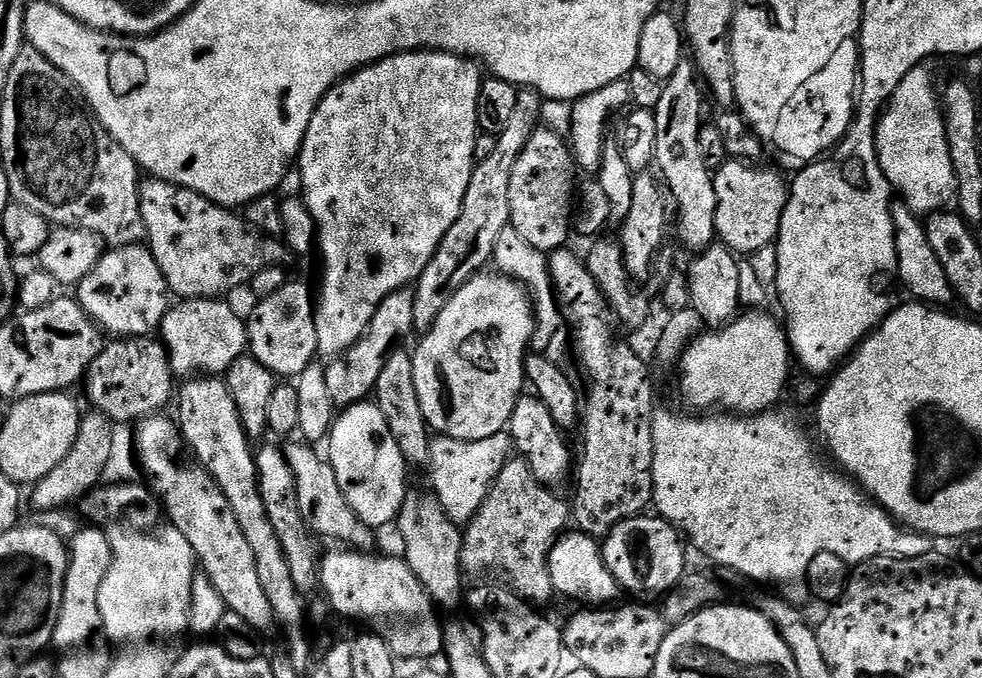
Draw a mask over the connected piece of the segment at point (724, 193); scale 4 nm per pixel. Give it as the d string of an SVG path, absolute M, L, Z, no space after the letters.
M730 158L714 172L714 194L718 194L716 234L719 243L744 258L762 250L762 246L776 243L782 214L788 205L789 181L784 181L768 168L760 167L764 166Z

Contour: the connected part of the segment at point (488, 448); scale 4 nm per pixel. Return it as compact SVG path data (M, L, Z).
M507 431L481 440L455 440L441 435L433 439L426 465L427 471L432 471L430 488L449 518L461 526L472 520L484 499L488 497L502 466L508 463L513 452L513 440Z

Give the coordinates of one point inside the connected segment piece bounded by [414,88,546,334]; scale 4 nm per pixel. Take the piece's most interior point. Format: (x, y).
(469, 245)

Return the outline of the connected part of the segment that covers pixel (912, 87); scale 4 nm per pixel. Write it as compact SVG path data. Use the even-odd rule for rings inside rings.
M921 66L910 70L906 78L894 90L888 100L888 107L884 109L876 128L876 153L878 162L893 189L902 195L902 202L910 211L917 214L931 214L947 209L953 203L956 195L956 175L954 162L950 162L950 146L946 140L946 126L944 125L944 109L941 97L938 95L938 84L932 81L927 67Z

